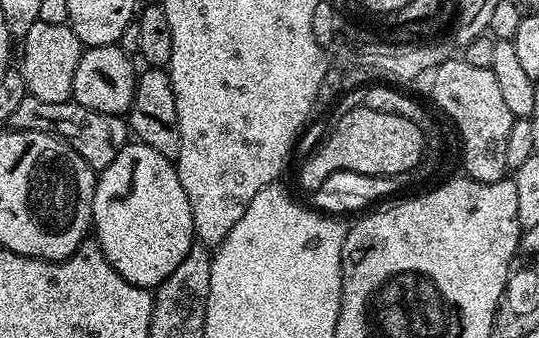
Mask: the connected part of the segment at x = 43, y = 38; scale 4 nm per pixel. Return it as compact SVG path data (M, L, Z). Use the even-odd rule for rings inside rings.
M37 20L29 25L29 33L21 36L23 56L17 59L17 69L23 74L27 93L40 101L65 102L71 99L73 89L73 73L77 73L77 61L81 61L84 53L83 42L73 33L67 23L49 25Z

